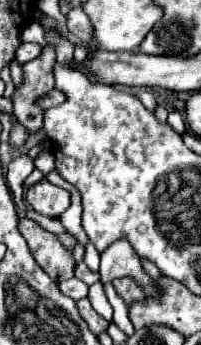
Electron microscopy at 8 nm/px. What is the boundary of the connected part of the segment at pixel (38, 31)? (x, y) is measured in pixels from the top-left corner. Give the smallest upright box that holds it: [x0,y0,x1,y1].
[22,23,46,47]

